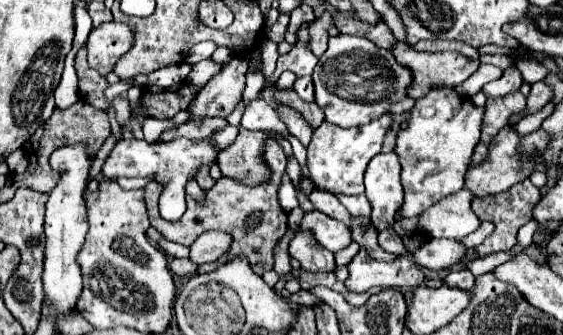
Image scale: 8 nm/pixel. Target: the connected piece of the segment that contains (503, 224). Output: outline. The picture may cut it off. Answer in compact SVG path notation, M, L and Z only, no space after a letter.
M524 179L522 183L516 183L512 189L504 191L504 193L498 193L498 195L492 195L492 197L478 197L472 201L472 211L480 217L480 221L494 221L496 223L496 229L494 233L482 243L476 247L476 251L484 257L484 255L490 255L490 253L496 253L496 251L510 251L512 245L516 243L516 233L522 225L526 225L530 219L532 219L532 209L534 205L540 201L540 191L538 187L534 187L530 183L530 179Z

